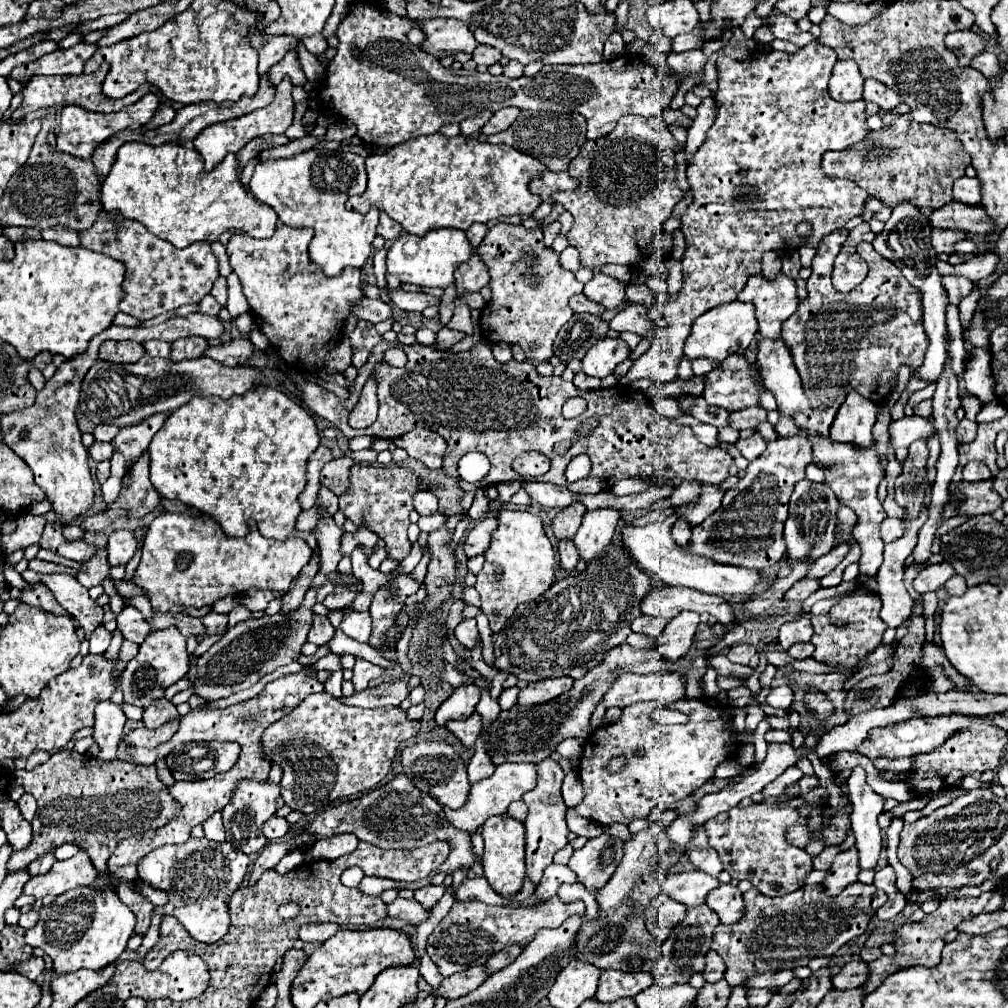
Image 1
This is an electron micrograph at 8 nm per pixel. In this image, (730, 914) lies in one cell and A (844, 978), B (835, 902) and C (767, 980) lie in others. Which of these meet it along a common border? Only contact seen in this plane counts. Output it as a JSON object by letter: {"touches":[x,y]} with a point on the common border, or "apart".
{"A":"apart","B":{"touches":[740,917]},"C":"apart"}

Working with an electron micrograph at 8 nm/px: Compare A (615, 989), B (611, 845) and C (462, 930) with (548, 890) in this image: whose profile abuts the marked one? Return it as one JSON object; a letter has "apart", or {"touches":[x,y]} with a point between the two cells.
{"A":"apart","B":{"touches":[573,872]},"C":{"touches":[547,899]}}

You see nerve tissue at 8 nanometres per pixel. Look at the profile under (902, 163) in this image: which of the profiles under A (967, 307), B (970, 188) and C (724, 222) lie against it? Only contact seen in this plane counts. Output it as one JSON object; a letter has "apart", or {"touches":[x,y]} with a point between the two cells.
{"A":"apart","B":{"touches":[953,184]},"C":{"touches":[841,177]}}

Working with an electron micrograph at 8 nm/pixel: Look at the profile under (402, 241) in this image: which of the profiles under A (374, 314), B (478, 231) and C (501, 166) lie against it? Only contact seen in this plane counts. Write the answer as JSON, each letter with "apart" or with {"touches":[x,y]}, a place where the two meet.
{"A":"apart","B":{"touches":[469,241]},"C":{"touches":[433,229]}}

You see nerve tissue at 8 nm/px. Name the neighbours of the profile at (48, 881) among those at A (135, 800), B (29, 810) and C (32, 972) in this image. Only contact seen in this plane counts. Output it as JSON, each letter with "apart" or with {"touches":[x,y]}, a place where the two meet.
{"A":{"touches":[91,861]},"B":"apart","C":"apart"}

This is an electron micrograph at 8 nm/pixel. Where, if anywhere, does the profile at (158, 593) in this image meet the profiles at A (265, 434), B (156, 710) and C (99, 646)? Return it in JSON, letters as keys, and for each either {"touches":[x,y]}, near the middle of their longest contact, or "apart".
{"A":{"touches":[223,529]},"B":"apart","C":"apart"}

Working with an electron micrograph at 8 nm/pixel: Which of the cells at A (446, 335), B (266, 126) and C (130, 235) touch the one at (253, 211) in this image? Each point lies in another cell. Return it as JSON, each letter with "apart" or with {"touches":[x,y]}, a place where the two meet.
{"A":"apart","B":{"touches":[203,160]},"C":{"touches":[151,232]}}

